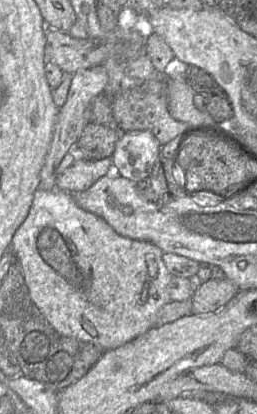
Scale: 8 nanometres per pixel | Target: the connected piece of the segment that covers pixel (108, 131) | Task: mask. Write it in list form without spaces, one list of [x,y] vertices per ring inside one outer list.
[[[89,123],[76,143],[77,159],[98,161],[111,157],[119,136],[115,126]]]

